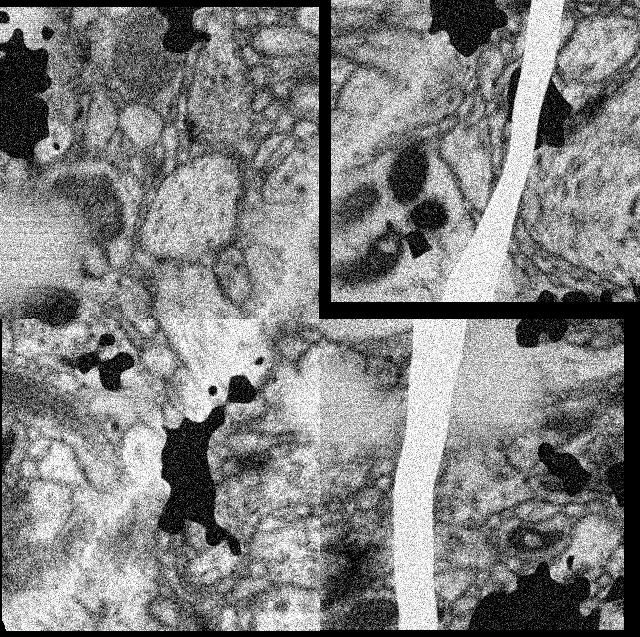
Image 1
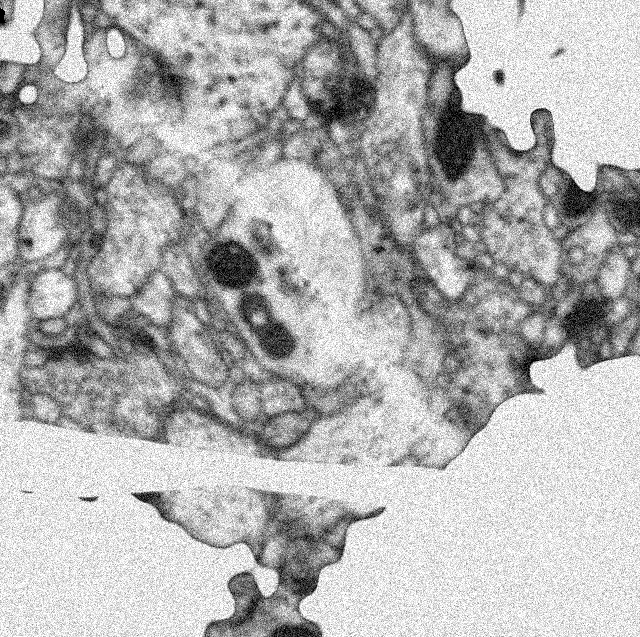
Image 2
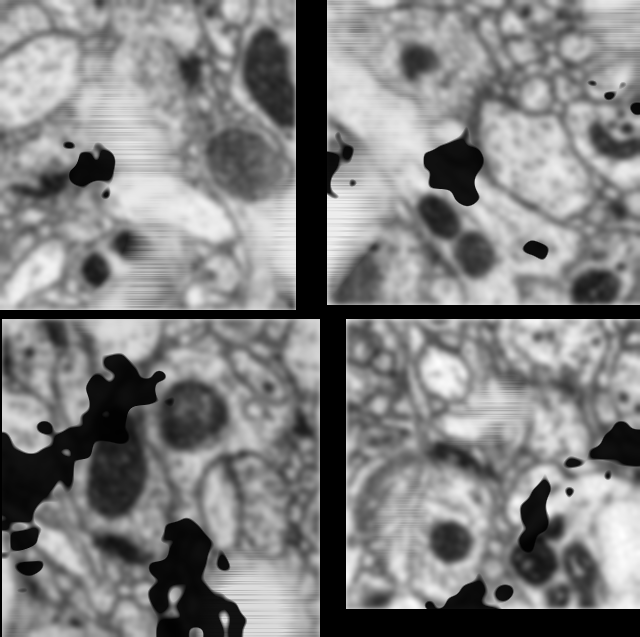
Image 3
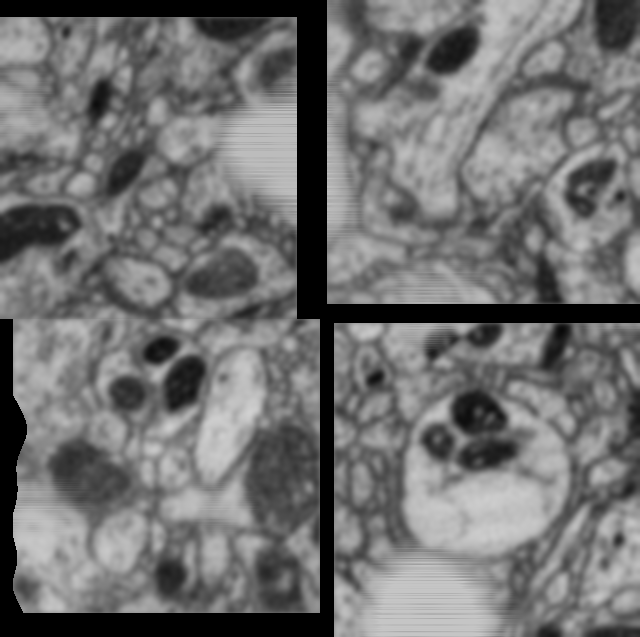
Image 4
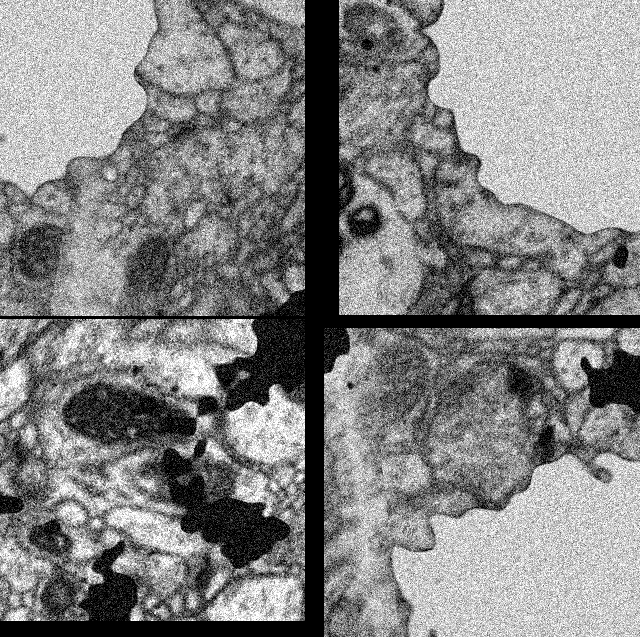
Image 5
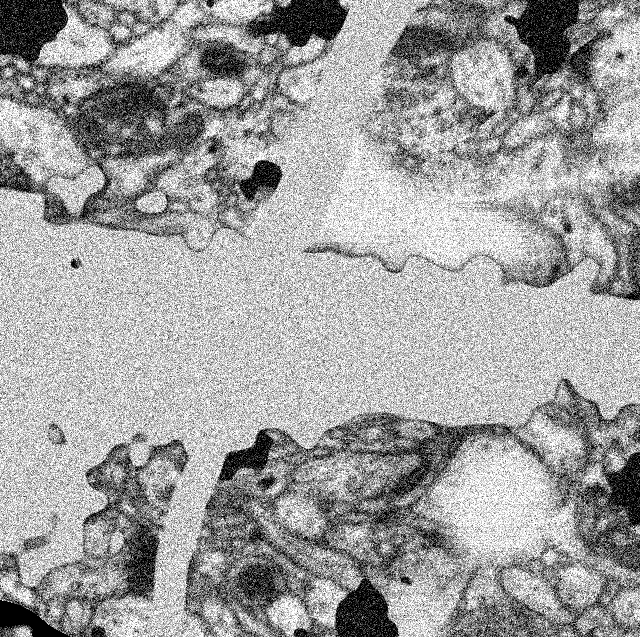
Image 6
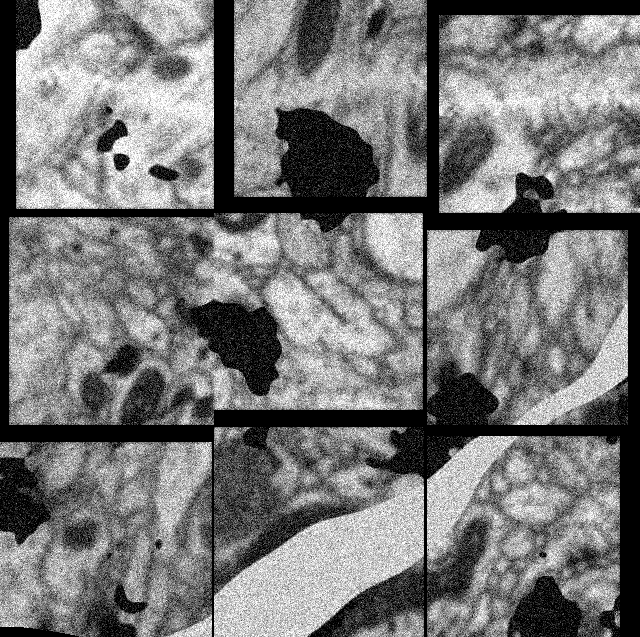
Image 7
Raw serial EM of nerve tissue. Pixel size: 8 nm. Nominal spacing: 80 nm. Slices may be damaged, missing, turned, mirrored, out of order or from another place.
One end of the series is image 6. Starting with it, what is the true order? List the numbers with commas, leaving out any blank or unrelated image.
6, 1, 2, 5, 3, 4, 7

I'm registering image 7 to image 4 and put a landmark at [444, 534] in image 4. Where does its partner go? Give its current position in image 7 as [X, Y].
[395, 263]

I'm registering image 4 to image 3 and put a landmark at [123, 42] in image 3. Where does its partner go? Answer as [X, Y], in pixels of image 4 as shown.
[39, 95]

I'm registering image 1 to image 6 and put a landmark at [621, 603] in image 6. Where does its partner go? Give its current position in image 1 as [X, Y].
[60, 133]

